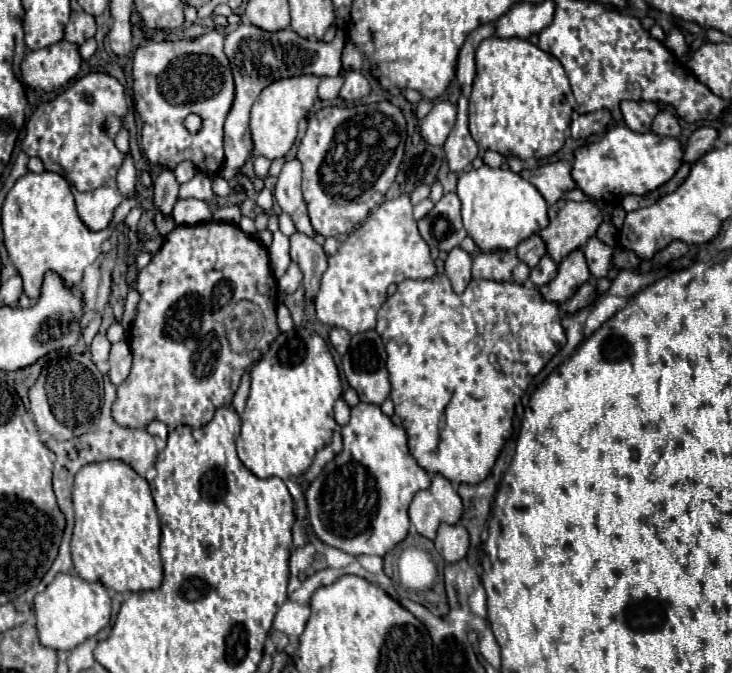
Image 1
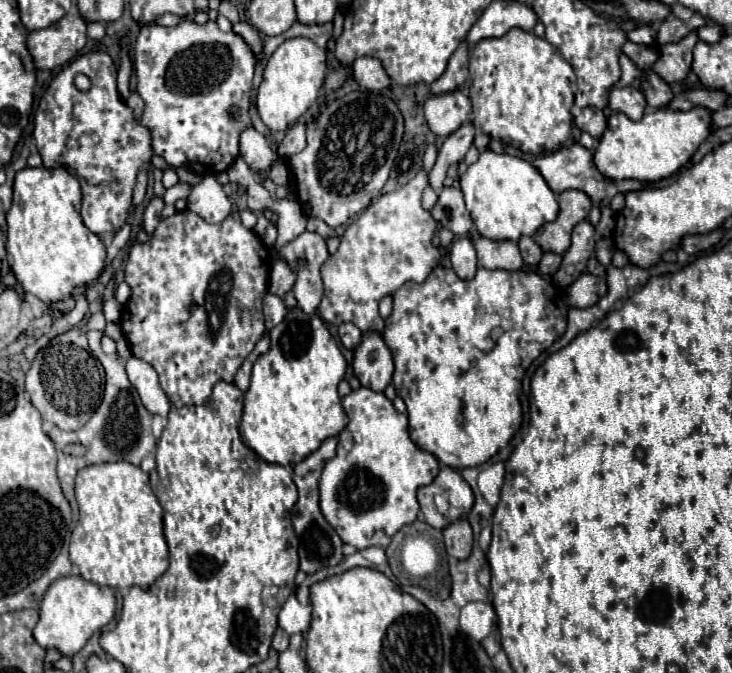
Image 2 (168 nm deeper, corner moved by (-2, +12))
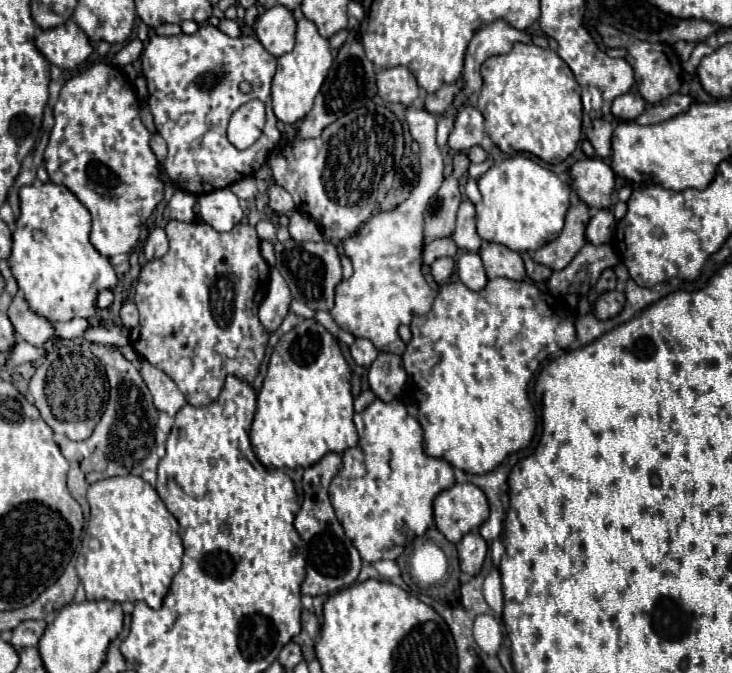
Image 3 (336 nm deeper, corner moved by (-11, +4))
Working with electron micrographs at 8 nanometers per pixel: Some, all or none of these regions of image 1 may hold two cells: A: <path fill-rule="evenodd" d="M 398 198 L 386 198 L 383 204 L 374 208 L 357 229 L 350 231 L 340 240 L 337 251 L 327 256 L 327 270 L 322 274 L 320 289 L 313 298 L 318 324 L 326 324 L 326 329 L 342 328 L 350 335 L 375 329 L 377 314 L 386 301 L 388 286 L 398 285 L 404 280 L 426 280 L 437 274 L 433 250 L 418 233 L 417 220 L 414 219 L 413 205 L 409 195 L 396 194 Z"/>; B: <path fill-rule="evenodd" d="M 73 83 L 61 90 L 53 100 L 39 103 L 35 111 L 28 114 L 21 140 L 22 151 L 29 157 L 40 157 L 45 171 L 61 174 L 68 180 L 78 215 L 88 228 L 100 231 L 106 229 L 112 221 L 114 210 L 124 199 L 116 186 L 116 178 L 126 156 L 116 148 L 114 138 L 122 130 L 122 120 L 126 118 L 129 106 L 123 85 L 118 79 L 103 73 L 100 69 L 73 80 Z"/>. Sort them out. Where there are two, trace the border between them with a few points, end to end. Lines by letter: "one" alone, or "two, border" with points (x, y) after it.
A: one
B: one

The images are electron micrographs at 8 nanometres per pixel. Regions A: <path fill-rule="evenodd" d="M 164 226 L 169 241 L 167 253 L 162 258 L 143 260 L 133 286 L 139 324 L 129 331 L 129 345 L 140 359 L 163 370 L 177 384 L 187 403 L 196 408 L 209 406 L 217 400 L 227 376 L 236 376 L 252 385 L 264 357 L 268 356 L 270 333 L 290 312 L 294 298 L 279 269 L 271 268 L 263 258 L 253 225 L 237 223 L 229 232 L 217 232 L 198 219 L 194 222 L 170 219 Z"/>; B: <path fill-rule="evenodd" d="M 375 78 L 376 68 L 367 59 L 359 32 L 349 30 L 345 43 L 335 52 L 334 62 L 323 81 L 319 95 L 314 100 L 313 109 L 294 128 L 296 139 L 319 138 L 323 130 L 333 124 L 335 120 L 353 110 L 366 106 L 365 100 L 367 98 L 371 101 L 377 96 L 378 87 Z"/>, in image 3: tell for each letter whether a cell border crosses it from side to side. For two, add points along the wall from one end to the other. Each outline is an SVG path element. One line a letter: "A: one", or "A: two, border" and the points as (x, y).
A: two, border (271, 268), (269, 270), (266, 296), (259, 304), (257, 313), (258, 319), (269, 333)
B: one

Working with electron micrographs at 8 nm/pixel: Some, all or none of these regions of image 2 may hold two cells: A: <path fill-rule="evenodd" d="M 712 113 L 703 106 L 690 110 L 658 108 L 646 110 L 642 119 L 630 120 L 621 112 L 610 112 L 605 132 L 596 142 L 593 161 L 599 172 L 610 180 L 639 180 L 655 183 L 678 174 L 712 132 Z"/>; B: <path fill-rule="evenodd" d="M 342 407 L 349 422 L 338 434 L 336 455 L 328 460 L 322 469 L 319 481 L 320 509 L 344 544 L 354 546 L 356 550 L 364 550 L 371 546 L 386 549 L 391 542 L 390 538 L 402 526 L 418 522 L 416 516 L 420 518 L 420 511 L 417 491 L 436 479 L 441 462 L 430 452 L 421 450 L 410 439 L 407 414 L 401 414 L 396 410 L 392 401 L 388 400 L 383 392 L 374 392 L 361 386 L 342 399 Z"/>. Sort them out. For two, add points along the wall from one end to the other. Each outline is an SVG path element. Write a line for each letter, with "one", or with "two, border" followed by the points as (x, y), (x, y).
A: one
B: one

